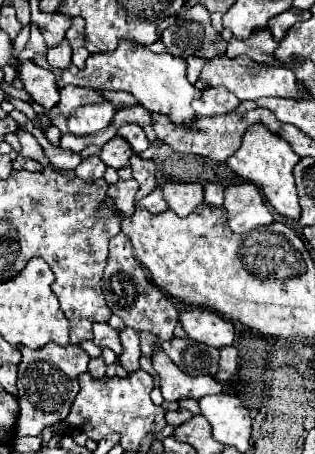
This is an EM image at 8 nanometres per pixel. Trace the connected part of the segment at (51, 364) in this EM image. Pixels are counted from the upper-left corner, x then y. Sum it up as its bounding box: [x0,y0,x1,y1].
[17,344,89,436]

